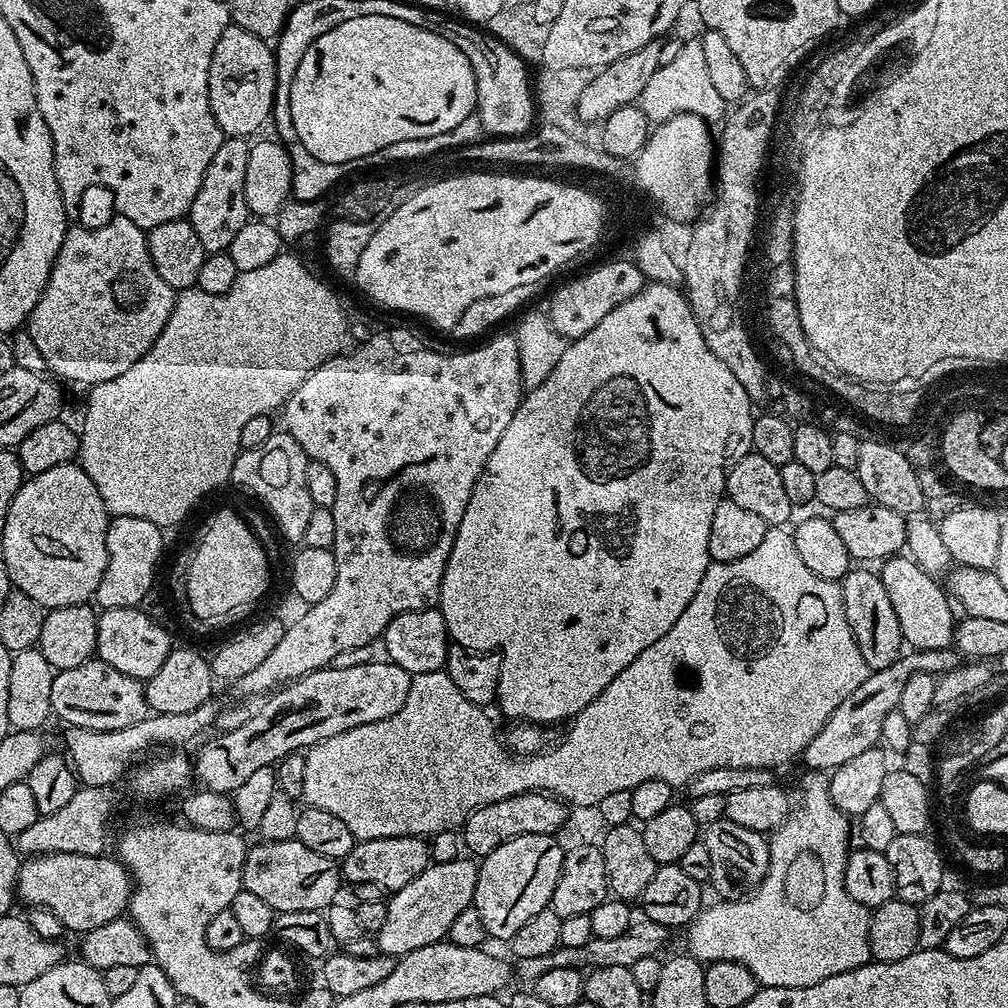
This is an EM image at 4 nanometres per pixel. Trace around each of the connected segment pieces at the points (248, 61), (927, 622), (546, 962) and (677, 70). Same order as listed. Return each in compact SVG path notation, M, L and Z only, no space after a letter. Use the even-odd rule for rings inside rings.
M229 23L228 28L222 30L222 38L218 38L218 46L214 46L208 79L210 110L225 137L255 137L255 132L269 123L275 89L276 58L269 41Z
M904 554L888 557L879 565L878 575L894 606L903 643L912 650L938 650L953 643L957 617L952 617L953 601L935 575L924 572L915 560Z
M647 918L637 919L627 930L626 934L618 934L618 938L598 938L593 936L586 946L566 946L556 948L550 956L542 958L522 958L518 961L518 976L528 982L535 982L551 968L579 968L581 970L605 968L606 966L626 966L631 968L638 958L657 955L660 947L667 942L670 936L669 929L662 927L658 922Z
M700 39L686 41L672 57L670 56L661 63L654 78L646 82L646 90L642 90L638 101L649 121L669 120L678 114L694 114L709 122L723 121L726 115L726 101L710 83L710 70L706 67L706 53L702 50Z

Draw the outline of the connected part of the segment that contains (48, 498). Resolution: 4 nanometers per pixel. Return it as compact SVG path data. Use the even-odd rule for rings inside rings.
M73 462L54 466L43 474L28 476L20 485L18 494L8 508L4 536L4 556L2 562L10 574L13 585L19 591L30 594L34 602L44 605L45 609L61 608L71 604L87 604L95 597L98 582L106 570L106 534L110 514L98 494L98 486Z

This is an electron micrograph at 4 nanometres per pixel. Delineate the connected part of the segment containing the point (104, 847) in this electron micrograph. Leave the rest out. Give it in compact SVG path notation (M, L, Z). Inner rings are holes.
M112 786L77 787L74 798L70 798L70 802L66 802L66 806L58 810L58 814L39 816L34 826L22 830L22 834L15 837L14 843L17 849L28 856L45 856L51 852L86 854L87 856L105 855L117 831L116 790ZM112 831L114 831L113 836Z

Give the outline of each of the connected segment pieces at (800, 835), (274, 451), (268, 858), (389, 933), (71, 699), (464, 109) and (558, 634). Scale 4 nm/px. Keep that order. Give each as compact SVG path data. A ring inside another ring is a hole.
M808 774L805 777L804 805L797 812L795 809L788 819L775 832L771 833L768 841L770 862L768 863L766 876L762 878L762 882L758 885L756 891L751 892L748 896L743 896L740 900L720 900L716 902L713 908L705 907L699 917L687 925L686 928L686 933L688 932L687 951L695 960L701 961L705 965L710 965L714 962L738 962L742 966L746 966L746 970L750 970L750 974L754 974L757 985L766 988L805 988L806 986L814 986L826 978L834 978L834 974L842 974L843 972L860 968L872 960L870 946L868 945L869 909L864 908L858 902L854 902L854 898L850 898L850 894L846 894L846 886L844 885L844 867L848 861L850 851L850 845L848 845L849 817L839 812L834 806L834 802L828 793L827 779L823 775Z
M276 430L270 438L266 438L266 442L262 442L262 446L243 449L232 467L231 483L257 496L264 503L265 510L272 515L277 530L296 545L303 541L314 507L310 490L306 486L308 461L302 446L294 442L291 434L286 430Z
M265 840L256 842L248 848L248 856L244 859L244 886L243 891L250 894L258 894L266 906L270 906L273 912L323 912L329 904L337 899L342 885L342 868L339 863L330 858L322 858L322 854L314 854L314 850L302 846L302 842L283 840L274 842Z
M459 858L450 862L429 863L426 870L414 882L402 886L402 890L391 893L387 901L386 923L382 925L382 930L375 933L376 941L380 947L381 953L393 958L399 958L410 954L410 950L422 950L422 946L439 944L447 937L450 926L454 926L454 918L462 914L462 910L473 907L472 899L474 890L478 882L478 864L475 859Z
M93 658L82 662L82 666L53 675L50 686L51 715L65 720L68 728L99 732L126 730L126 726L134 726L134 722L142 722L150 715L144 685L145 681L130 678L130 674L122 674L122 670L114 670L114 666Z
M366 14L362 18L350 18L340 26L334 26L334 30L326 30L322 38L318 38L299 63L298 74L294 74L293 85L290 86L291 117L294 118L294 127L298 132L302 145L324 163L344 163L355 159L366 158L368 154L375 154L394 142L402 142L403 139L430 138L431 135L442 135L446 131L452 131L460 122L473 113L476 106L476 80L474 70L462 52L446 37L436 32L420 29L416 22L408 18L390 18L382 14Z
M657 282L645 283L644 289L638 294L634 294L634 298L614 306L614 310L610 310L610 314L606 314L606 318L602 318L602 322L598 322L598 326L594 326L594 330L590 330L590 334L582 334L582 338L571 341L565 347L558 366L554 366L554 370L550 370L550 378L546 378L546 382L542 382L542 386L531 389L521 399L514 418L510 418L510 426L506 426L506 434L502 434L502 438L498 438L498 446L494 446L494 454L490 454L487 469L480 475L470 494L470 502L466 502L466 514L462 514L462 522L458 526L458 534L454 538L454 546L450 550L450 558L446 562L438 601L439 610L444 615L444 621L448 627L448 635L455 643L473 650L498 650L501 659L500 681L495 703L500 704L501 714L509 716L509 721L527 722L541 726L556 724L559 720L571 721L582 710L586 710L586 706L590 706L590 702L594 702L598 698L598 694L602 694L602 690L606 690L606 686L610 686L610 682L614 682L614 678L618 678L618 674L622 674L622 670L626 670L626 666L630 666L630 662L634 662L634 658L638 658L638 654L642 654L642 650L646 650L646 646L654 646L654 642L658 642L658 638L662 638L662 634L666 634L666 630L670 630L670 626L674 626L674 622L678 622L678 618L682 618L682 610L686 610L686 606L690 606L690 598L694 598L694 593L698 591L698 586L702 582L702 574L706 574L710 563L708 558L710 522L714 522L714 510L718 510L721 500L725 499L724 487L728 481L728 469L733 468L747 452L752 451L753 419L752 399L748 397L746 390L742 390L742 382L738 382L738 378L734 378L734 374L730 374L730 369L710 351L710 346L706 346L706 338L702 338L702 330L694 318L692 308L688 305L687 295L679 287Z

